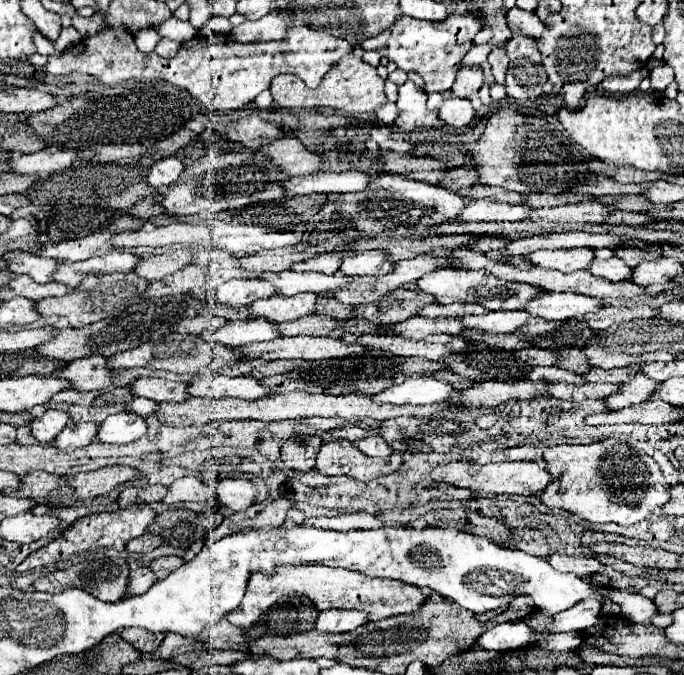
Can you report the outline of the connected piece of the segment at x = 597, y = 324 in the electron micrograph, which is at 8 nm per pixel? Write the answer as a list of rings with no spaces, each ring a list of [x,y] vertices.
[[[635,306],[635,308],[603,308],[597,312],[585,314],[583,320],[589,324],[591,330],[603,330],[617,322],[635,320],[635,318],[653,318],[653,316],[655,316],[655,310],[651,310],[649,306]]]

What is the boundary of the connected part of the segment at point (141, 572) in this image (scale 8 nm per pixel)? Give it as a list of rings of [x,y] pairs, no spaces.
[[[147,566],[133,568],[129,572],[129,584],[127,584],[127,596],[139,596],[145,594],[155,584],[155,576]]]

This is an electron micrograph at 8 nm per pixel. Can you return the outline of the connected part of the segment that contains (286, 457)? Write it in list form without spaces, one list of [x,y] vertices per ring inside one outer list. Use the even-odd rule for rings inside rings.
[[[307,436],[303,440],[299,438],[289,438],[281,446],[281,460],[285,462],[287,468],[297,470],[297,472],[309,472],[315,468],[315,456],[321,446],[319,436]]]

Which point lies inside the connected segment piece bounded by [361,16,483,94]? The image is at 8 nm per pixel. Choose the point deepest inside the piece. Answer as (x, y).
(434, 50)

